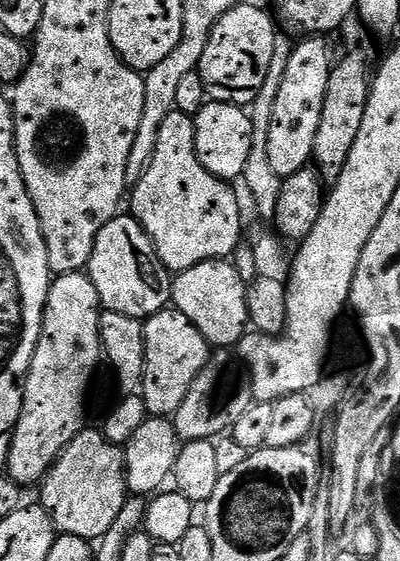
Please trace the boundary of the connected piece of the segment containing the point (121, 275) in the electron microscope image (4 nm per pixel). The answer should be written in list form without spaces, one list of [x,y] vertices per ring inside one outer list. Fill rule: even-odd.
[[[130,214],[116,215],[97,232],[97,241],[85,271],[97,289],[100,304],[113,313],[125,313],[145,321],[171,303],[172,272],[159,259],[145,229]]]

